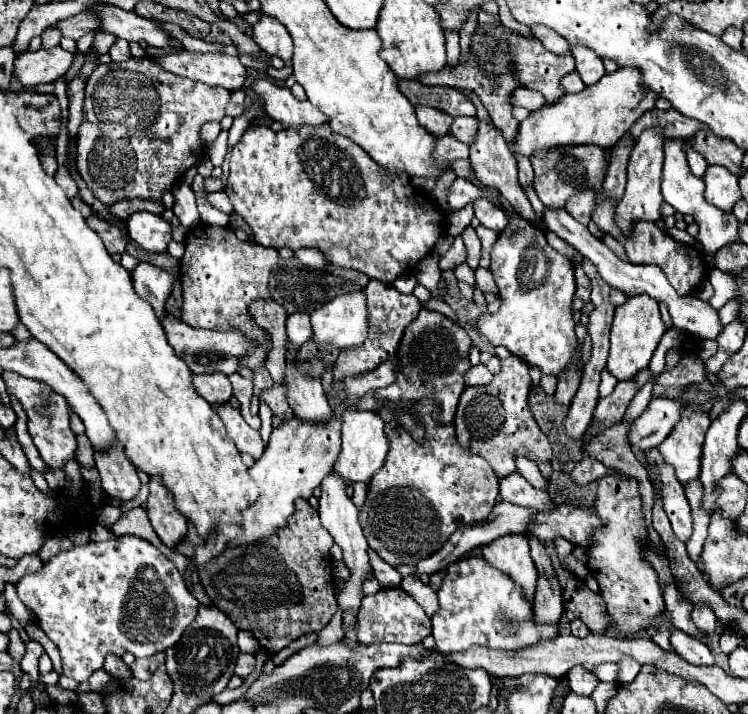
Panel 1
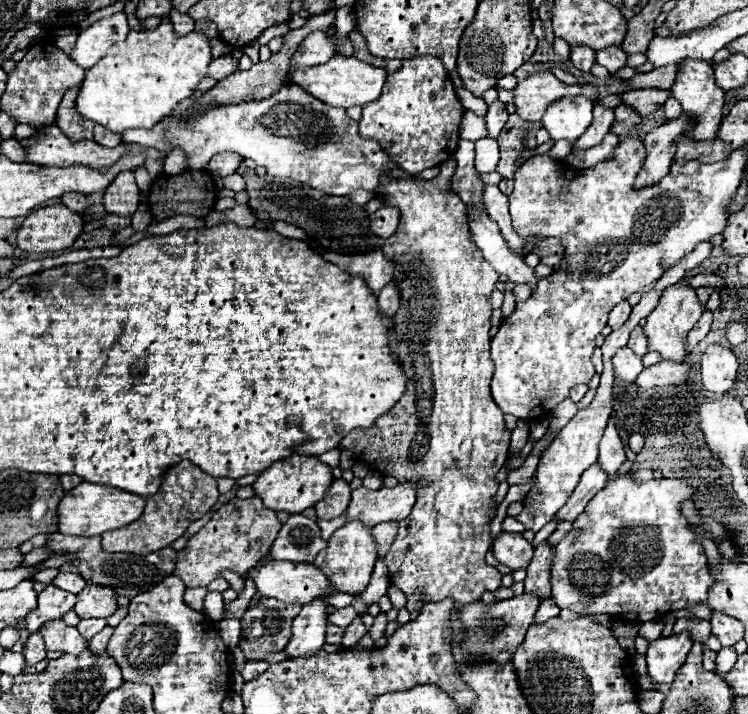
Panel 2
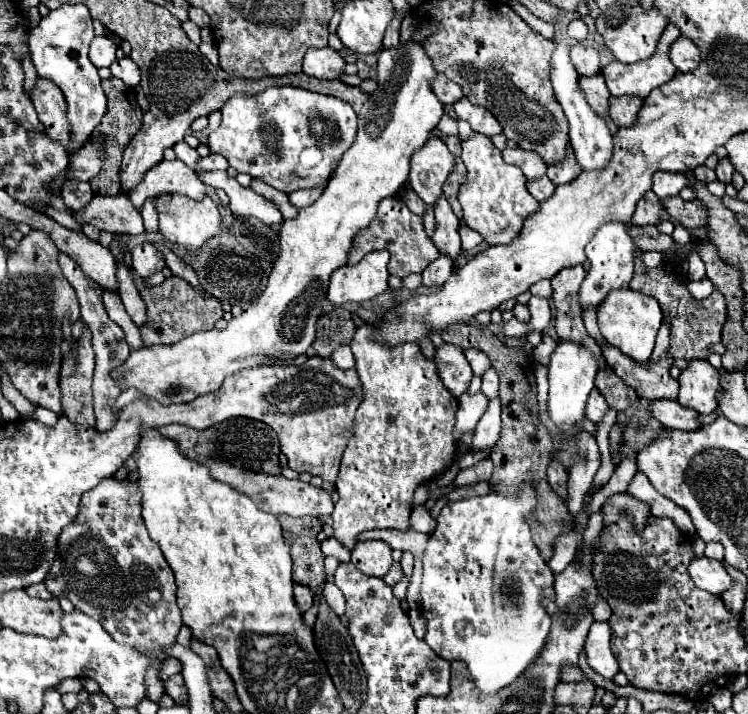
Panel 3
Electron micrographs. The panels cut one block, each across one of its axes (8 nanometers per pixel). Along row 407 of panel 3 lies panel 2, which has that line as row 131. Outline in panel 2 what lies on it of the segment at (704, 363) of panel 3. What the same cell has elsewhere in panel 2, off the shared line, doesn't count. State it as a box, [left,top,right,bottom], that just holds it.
[672,58,726,142]

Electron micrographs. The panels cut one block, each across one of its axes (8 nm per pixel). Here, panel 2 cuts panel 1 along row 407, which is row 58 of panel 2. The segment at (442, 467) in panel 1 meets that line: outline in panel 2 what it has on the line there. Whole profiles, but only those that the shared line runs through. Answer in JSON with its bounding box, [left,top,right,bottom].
[358,56,464,174]

